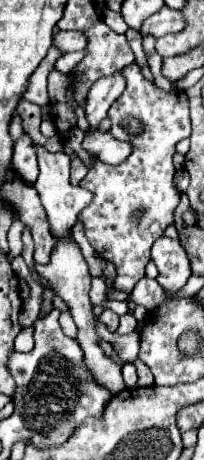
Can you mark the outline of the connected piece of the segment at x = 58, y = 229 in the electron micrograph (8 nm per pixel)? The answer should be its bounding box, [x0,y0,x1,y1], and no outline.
[33,143,93,237]

